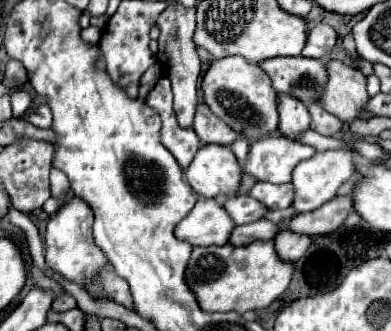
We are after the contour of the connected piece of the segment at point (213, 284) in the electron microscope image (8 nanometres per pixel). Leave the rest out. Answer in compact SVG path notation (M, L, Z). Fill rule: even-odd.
M253 241L249 245L235 247L227 245L209 245L195 247L187 267L187 283L193 287L203 311L255 311L269 307L287 287L293 277L295 263L285 261L277 255L275 243L271 241Z

